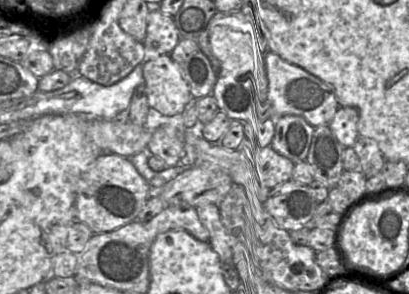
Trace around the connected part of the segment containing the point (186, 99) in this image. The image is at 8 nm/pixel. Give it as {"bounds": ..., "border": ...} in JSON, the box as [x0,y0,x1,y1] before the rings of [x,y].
{"bounds":[141,55,194,116],"border":[[[161,55],[144,60],[141,69],[143,75],[142,91],[147,97],[149,108],[163,116],[182,116],[183,111],[194,98],[179,66],[169,55]]]}

